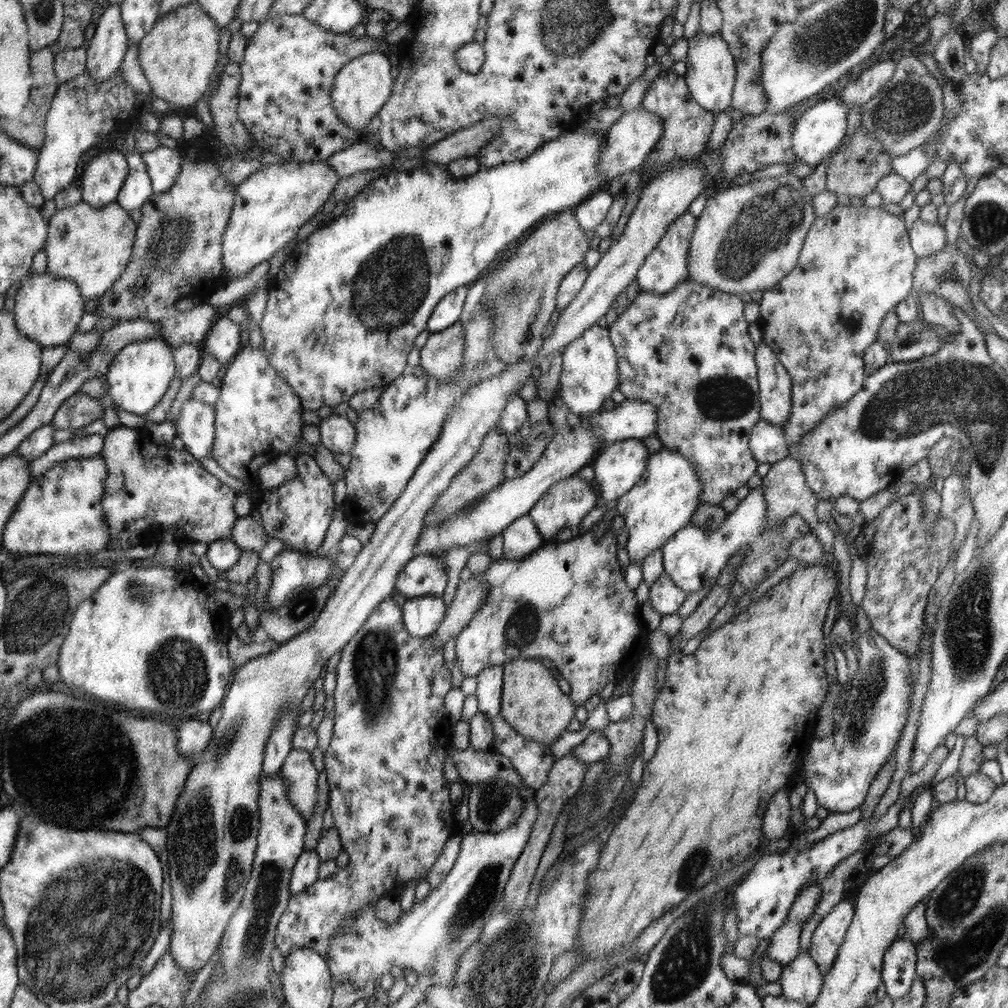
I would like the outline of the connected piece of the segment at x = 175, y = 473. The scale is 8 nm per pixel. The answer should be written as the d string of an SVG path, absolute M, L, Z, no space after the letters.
M122 426L110 429L104 436L104 444L99 456L107 464L106 494L103 496L102 505L106 513L105 521L112 537L106 549L124 551L140 545L140 532L144 532L144 526L160 528L160 522L162 522L162 528L168 528L174 524L180 526L182 534L190 542L211 543L232 539L235 522L240 517L235 511L235 502L239 494L205 470L201 462L195 460L190 452L185 449L176 450L172 445L155 444L143 430Z

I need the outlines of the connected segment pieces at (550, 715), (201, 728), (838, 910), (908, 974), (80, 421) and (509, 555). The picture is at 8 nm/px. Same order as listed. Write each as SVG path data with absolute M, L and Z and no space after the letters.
M520 658L503 664L501 713L503 719L520 736L552 746L556 738L566 730L566 726L570 726L576 708L572 698L558 688L552 672L544 668L544 662L546 661L541 659Z
M192 718L178 726L178 749L188 760L206 750L214 738L214 729L210 723Z
M843 899L816 926L809 952L812 961L818 965L822 975L828 974L836 961L838 950L844 942L848 928L854 920L855 909L848 900Z
M897 939L883 957L881 982L890 998L902 998L916 979L917 951L912 942Z
M78 391L62 402L50 424L56 431L84 429L91 422L102 419L105 407L100 399Z
M529 515L517 518L502 532L503 558L507 560L521 560L533 555L543 544L535 522Z

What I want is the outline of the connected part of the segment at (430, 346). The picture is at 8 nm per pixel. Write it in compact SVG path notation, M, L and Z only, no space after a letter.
M461 322L454 323L446 330L430 333L427 343L420 349L420 366L424 369L425 374L433 376L435 380L447 380L447 382L455 380L465 362L463 357L465 343L466 333Z

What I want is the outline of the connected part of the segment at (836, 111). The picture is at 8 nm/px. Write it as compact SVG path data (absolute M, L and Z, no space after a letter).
M838 97L824 99L812 107L806 107L802 116L795 120L792 135L793 149L797 156L796 160L816 168L824 156L837 150L842 140L844 140L844 136L846 136L846 116L848 110L846 103Z

